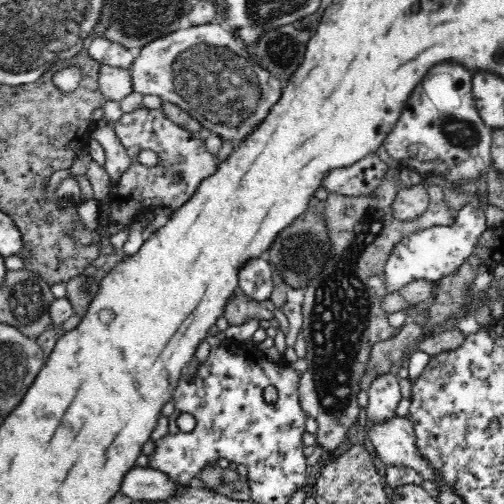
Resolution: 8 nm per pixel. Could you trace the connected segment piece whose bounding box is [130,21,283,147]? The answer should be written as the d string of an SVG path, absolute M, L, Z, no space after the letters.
M224 22L204 23L188 26L149 42L136 52L130 68L133 91L140 94L154 94L162 101L176 104L222 141L231 142L233 147L240 146L244 139L268 116L271 108L280 100L283 86L268 70L260 68L250 52L244 48L240 39L234 39L230 27Z

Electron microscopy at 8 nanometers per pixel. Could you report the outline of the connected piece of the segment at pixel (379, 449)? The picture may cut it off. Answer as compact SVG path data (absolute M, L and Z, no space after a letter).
M393 417L387 419L384 423L372 423L367 420L369 439L372 442L376 454L379 457L378 463L395 464L396 466L409 466L414 473L420 474L419 480L434 480L438 483L436 473L428 467L428 461L424 457L420 457L418 449L416 449L416 435L414 435L414 427L412 422L406 418Z

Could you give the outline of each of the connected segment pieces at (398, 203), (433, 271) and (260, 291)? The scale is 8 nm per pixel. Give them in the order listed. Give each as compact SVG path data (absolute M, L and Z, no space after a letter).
M422 184L404 187L397 192L392 204L393 218L412 221L419 218L428 208L429 197Z
M466 205L458 214L456 221L449 226L433 226L410 233L395 244L386 261L386 285L394 292L417 279L438 282L450 276L475 251L479 237L487 229L486 214L474 205Z
M264 255L252 258L239 266L238 287L244 295L264 301L272 292L272 264Z

